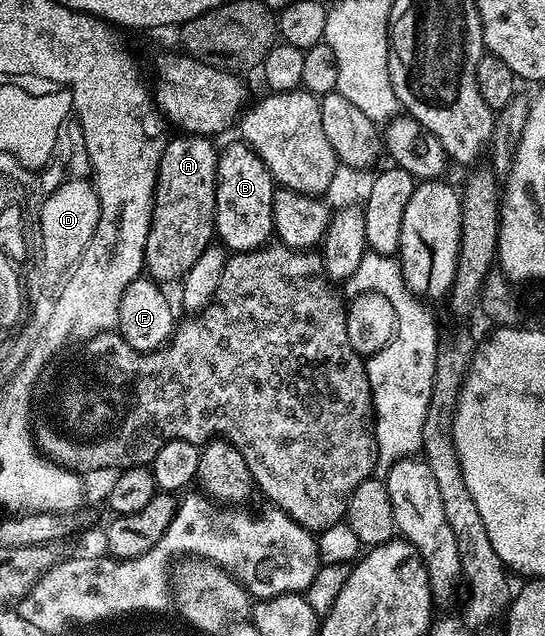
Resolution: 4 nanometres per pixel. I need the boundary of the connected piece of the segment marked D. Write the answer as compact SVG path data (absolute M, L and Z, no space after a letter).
M68 177L58 188L44 197L39 216L39 230L43 252L42 263L50 272L66 273L74 267L100 220L100 199L94 183L86 177Z

